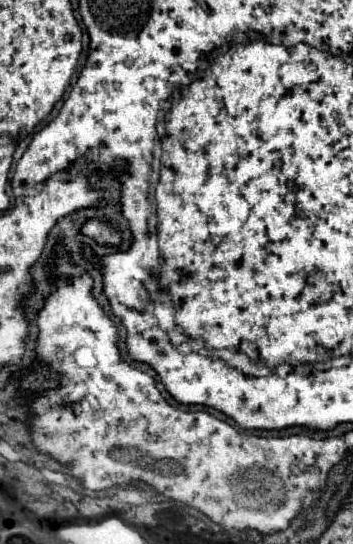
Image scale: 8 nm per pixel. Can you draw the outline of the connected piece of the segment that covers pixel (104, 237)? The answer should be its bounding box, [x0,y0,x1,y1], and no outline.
[82,220,120,246]

